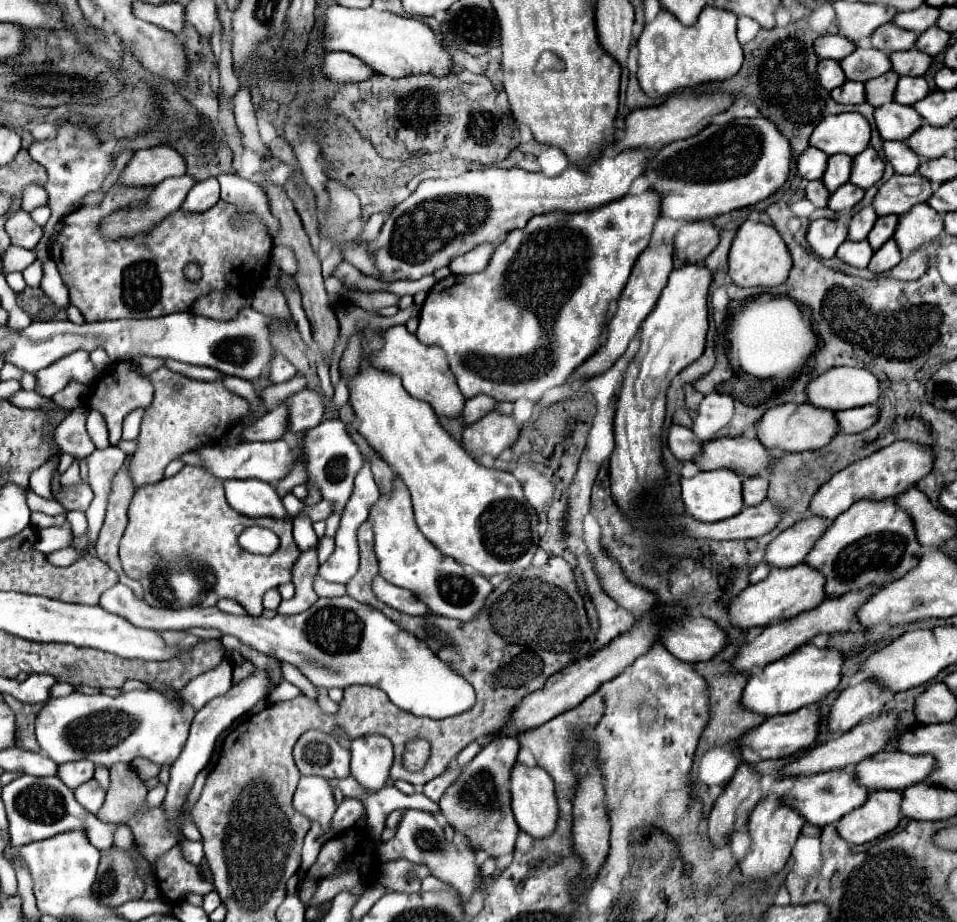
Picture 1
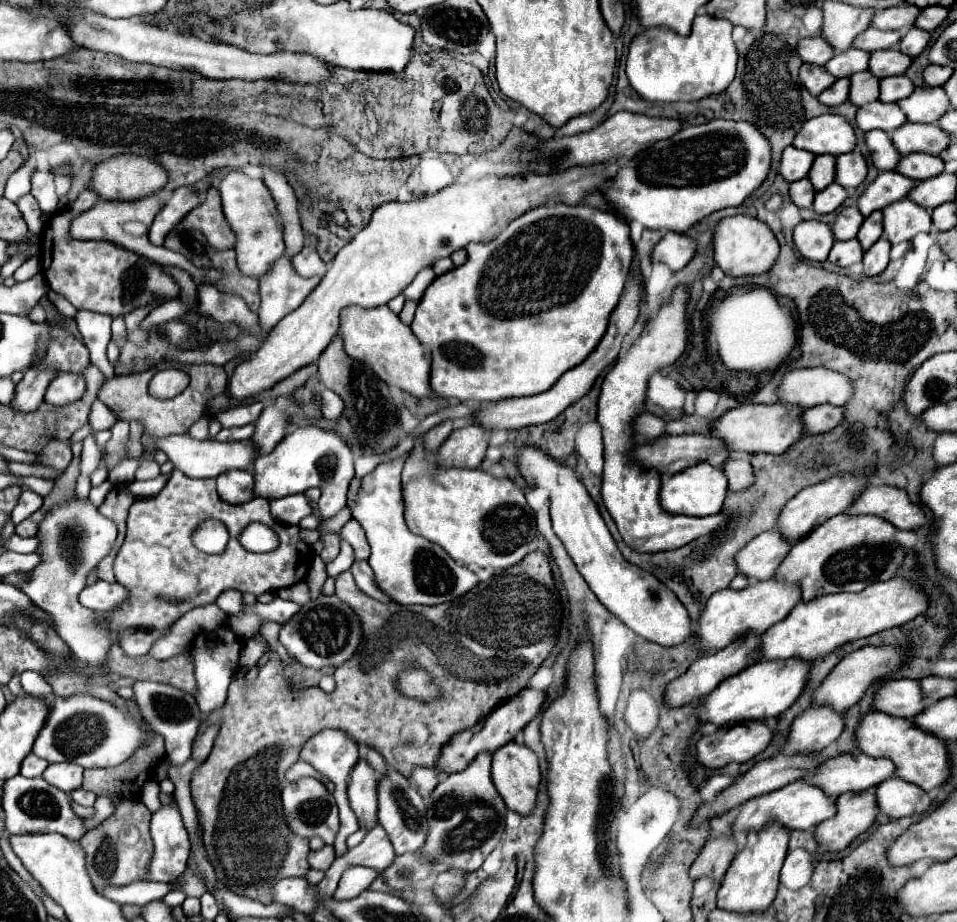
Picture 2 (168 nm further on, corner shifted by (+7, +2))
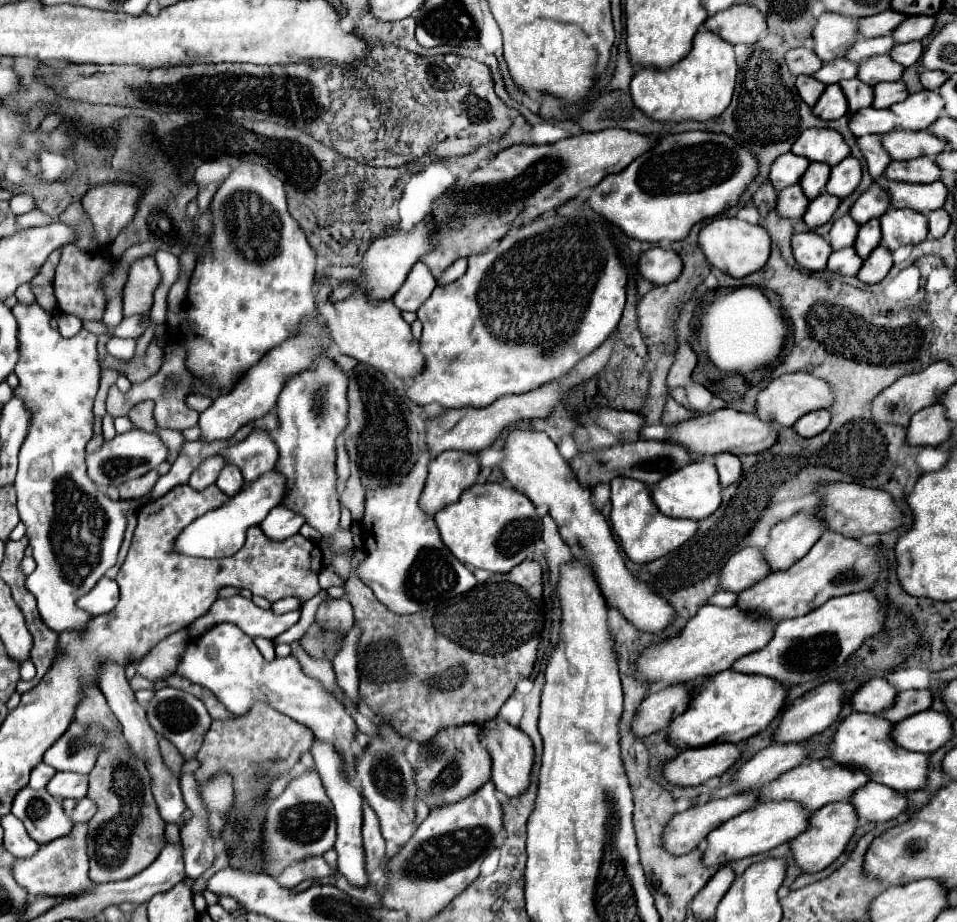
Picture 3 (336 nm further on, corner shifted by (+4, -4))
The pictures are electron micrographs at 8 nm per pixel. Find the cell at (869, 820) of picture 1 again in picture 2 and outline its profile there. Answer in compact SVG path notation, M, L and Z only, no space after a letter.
M874 789L840 795L836 805L838 813L822 821L814 831L814 839L818 843L826 843L830 851L846 849L858 835L874 825L880 813L874 807Z

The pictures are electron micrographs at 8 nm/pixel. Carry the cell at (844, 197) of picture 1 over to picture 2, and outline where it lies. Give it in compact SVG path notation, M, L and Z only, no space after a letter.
M832 183L832 185L828 185L824 191L816 193L814 211L820 213L820 215L822 215L822 213L832 213L832 211L836 211L836 209L844 203L846 197L848 197L846 189L840 187L838 183Z

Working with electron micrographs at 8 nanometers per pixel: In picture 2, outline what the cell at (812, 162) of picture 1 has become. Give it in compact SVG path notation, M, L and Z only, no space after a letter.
M786 147L782 153L782 161L780 161L780 173L786 181L798 181L802 177L808 177L810 169L812 169L812 161L814 155L804 151L804 149L796 149L796 147Z

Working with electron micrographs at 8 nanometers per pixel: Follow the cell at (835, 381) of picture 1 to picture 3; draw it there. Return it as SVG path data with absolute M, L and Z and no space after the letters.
M787 373L787 375L773 379L765 389L759 391L753 413L761 421L783 425L783 427L793 427L793 423L805 413L817 411L817 409L829 409L831 403L833 403L833 389L825 381L813 377L811 373Z

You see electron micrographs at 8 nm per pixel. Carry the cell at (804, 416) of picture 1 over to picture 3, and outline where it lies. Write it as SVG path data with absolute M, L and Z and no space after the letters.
M717 409L709 415L691 417L677 425L669 427L669 439L697 455L715 455L715 453L731 453L731 455L745 455L745 453L761 453L769 449L777 441L777 429L765 421L761 421L753 413L739 413L735 409Z

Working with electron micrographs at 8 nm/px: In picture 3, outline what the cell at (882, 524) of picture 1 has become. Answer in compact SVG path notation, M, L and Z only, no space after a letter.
M825 531L819 537L819 541L813 545L813 549L795 565L791 565L787 571L769 573L753 587L741 591L737 597L737 607L743 609L745 613L769 617L771 621L793 619L797 615L805 615L821 607L831 597L871 589L877 575L879 575L879 565L877 565L875 547L867 547L861 545L857 539Z

